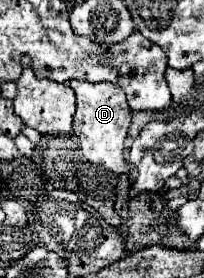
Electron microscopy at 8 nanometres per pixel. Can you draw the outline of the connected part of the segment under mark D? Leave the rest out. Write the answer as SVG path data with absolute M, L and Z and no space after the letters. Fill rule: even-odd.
M69 81L69 87L77 95L77 113L73 117L73 133L79 138L83 156L89 163L109 169L113 175L123 175L129 171L123 159L123 141L131 123L131 109L127 105L125 93L111 83L89 83L89 81Z

